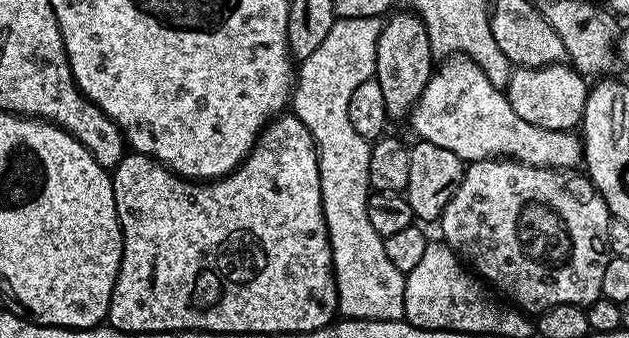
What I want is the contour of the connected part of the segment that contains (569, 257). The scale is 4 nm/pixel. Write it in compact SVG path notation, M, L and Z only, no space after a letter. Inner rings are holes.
M489 157L465 166L456 195L448 199L448 207L442 212L440 237L483 282L493 286L517 308L537 315L557 305L585 307L602 296L600 283L604 280L604 267L611 258L608 247L610 218L610 209L585 172L541 169Z

